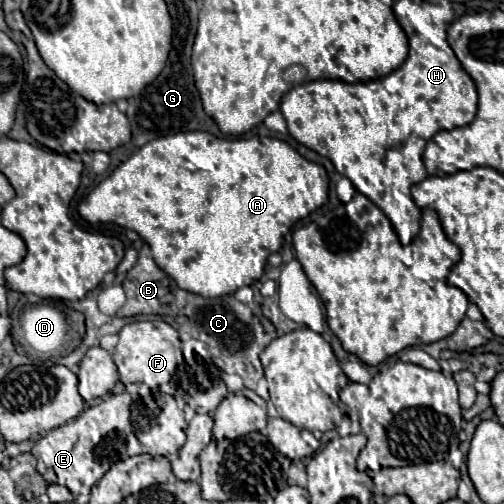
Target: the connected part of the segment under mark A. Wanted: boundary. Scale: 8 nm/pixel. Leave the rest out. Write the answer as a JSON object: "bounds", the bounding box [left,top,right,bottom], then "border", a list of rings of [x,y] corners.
{"bounds":[78,132,328,298],"border":[[[180,132],[174,136],[162,136],[156,138],[152,142],[148,142],[146,146],[142,146],[136,154],[132,154],[124,164],[120,164],[104,182],[100,182],[86,200],[80,202],[78,212],[84,220],[88,222],[114,222],[118,226],[130,228],[134,232],[138,232],[150,246],[152,256],[156,260],[156,264],[174,278],[174,282],[188,292],[200,294],[204,298],[216,298],[216,296],[226,296],[226,294],[234,294],[238,288],[242,286],[250,286],[254,282],[258,282],[264,274],[264,264],[268,260],[270,254],[274,254],[283,241],[283,234],[291,231],[300,218],[306,218],[312,210],[320,208],[324,202],[328,200],[328,174],[322,166],[308,162],[306,158],[302,158],[292,146],[288,146],[282,140],[276,138],[268,138],[268,136],[252,136],[248,138],[216,138],[214,134],[208,132]]]}

